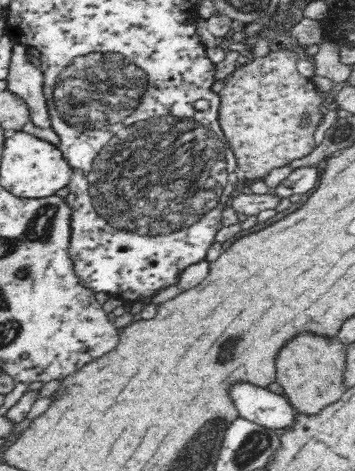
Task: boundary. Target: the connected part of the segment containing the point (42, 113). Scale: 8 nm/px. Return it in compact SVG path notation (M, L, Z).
M15 43L11 52L7 89L25 100L31 122L40 128L50 128L48 102L45 97L45 76L40 67L28 60L28 46Z

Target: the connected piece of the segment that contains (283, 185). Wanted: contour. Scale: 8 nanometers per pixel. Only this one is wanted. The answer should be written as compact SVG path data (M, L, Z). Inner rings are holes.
M316 164L312 166L298 167L294 166L290 176L281 182L273 190L269 190L273 194L281 196L281 198L297 198L312 188L316 188L318 180L320 180L321 171Z

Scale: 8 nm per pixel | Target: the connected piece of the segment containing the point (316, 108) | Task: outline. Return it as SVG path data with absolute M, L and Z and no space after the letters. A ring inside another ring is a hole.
M293 46L279 52L272 51L268 56L255 57L251 63L239 66L226 77L226 85L218 93L218 122L227 140L226 150L230 150L225 152L225 157L234 157L234 162L238 161L238 170L242 170L247 180L263 179L271 170L293 165L294 160L308 156L316 146L314 132L324 119L320 109L330 102L319 92L312 78L300 75L296 62L298 54Z

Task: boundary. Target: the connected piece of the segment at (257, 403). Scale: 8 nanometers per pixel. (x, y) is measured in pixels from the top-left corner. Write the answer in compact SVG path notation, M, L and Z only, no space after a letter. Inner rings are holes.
M242 384L232 390L239 416L261 427L268 427L279 433L293 429L297 411L283 394L274 393L252 384Z

